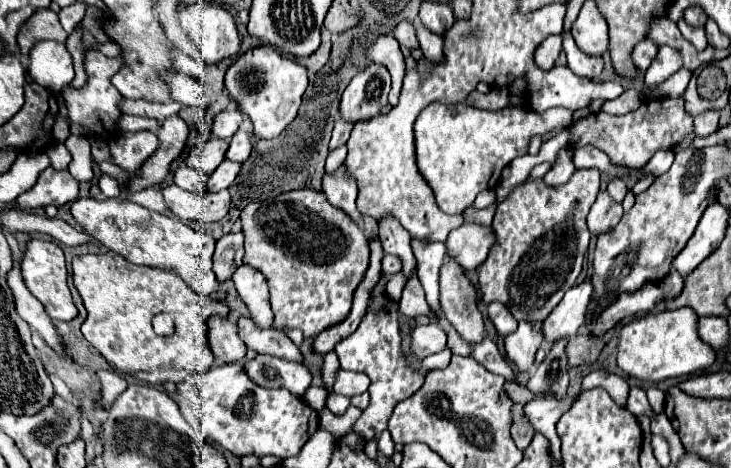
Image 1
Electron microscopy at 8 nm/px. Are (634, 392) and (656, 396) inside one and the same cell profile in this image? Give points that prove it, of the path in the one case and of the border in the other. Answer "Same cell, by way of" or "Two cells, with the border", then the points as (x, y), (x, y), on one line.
Two cells, with the border (646, 391), (649, 405), (651, 406), (651, 409), (653, 410), (653, 413), (655, 415)

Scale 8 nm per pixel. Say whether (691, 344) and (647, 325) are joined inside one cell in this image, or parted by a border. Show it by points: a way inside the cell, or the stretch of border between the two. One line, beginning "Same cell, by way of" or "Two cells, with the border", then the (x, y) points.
Same cell, by way of (684, 341)

